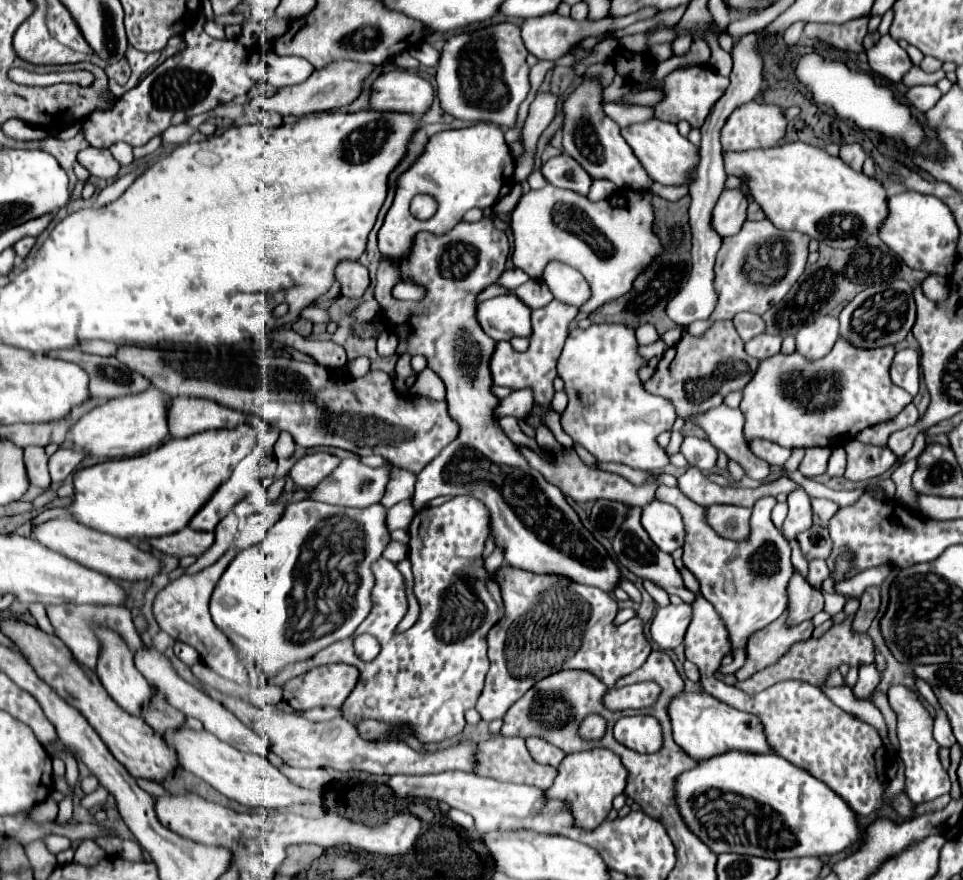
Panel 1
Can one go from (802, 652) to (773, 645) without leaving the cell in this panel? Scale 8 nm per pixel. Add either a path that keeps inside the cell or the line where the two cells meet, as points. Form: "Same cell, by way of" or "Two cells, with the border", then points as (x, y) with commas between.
Two cells, with the border (772, 665), (776, 664), (777, 660), (780, 660), (781, 656), (784, 656), (785, 652), (788, 652), (789, 648), (793, 647), (793, 644), (812, 638)

